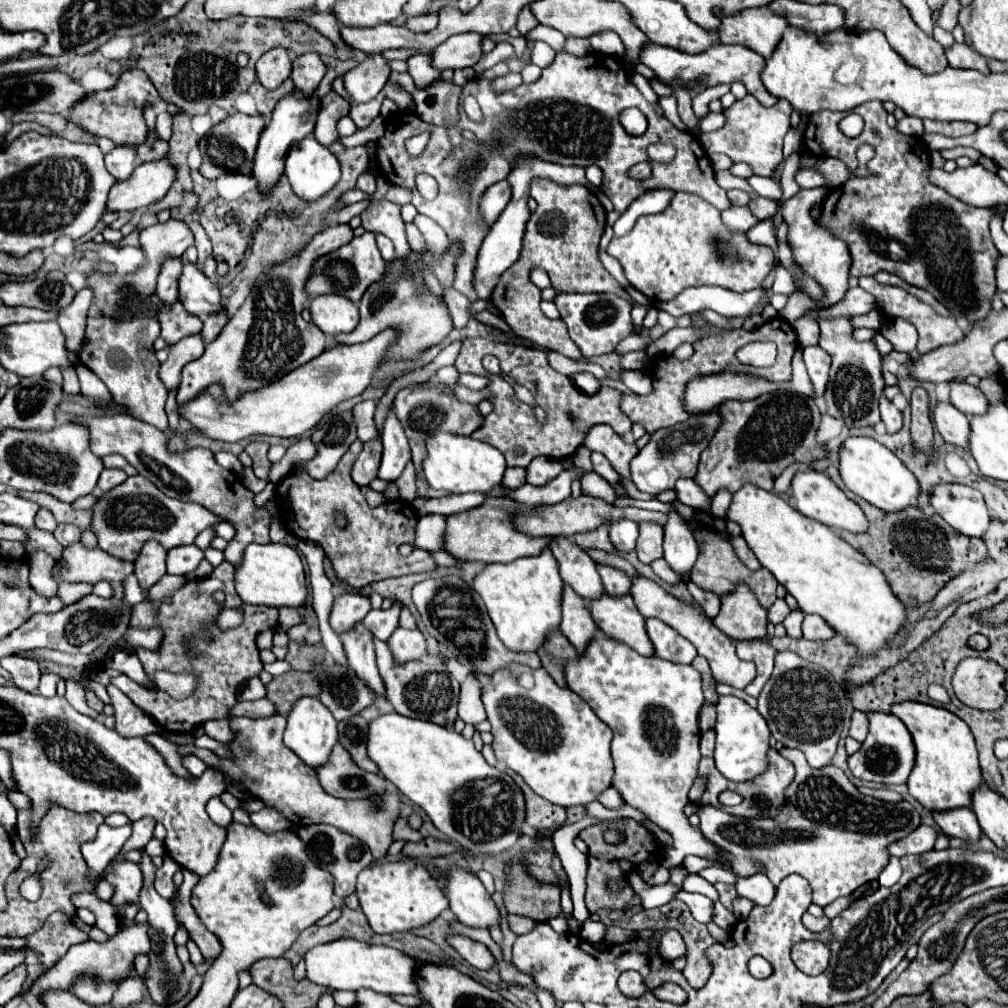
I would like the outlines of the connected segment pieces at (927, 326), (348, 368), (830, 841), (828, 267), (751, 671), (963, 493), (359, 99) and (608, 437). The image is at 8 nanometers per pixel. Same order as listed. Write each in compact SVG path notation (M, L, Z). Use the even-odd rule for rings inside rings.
M859 277L859 285L861 289L873 293L877 297L877 307L887 315L887 317L903 317L907 321L911 321L917 331L919 331L919 343L917 343L917 353L929 353L941 345L949 345L949 343L957 343L963 337L963 331L957 327L953 317L941 317L935 313L935 309L927 303L923 303L921 299L913 297L911 293L907 293L901 287L889 287L889 285L879 285L873 277Z
M383 331L373 339L357 345L337 345L323 351L319 357L301 365L293 373L277 379L273 385L259 387L255 391L241 393L235 401L229 401L221 383L213 383L203 389L197 397L187 401L177 409L179 417L189 421L189 425L201 435L213 441L235 443L251 435L279 435L279 437L299 437L313 429L323 415L327 415L335 405L355 395L361 395L369 385L375 369L381 365L385 349L397 339L397 331Z
M779 749L779 753L789 759L795 765L795 779L791 785L785 789L785 805L781 807L779 815L773 819L743 819L729 815L717 807L701 807L699 817L701 825L699 829L703 835L715 843L719 849L729 853L733 857L731 869L741 877L751 877L757 873L763 873L771 879L771 883L777 885L781 879L785 879L791 873L797 873L805 877L811 885L813 897L811 901L819 907L829 905L841 895L851 895L857 887L875 881L883 867L889 863L889 851L887 847L893 841L903 839L911 831L915 831L921 825L919 813L913 809L909 801L901 803L885 803L875 797L867 797L857 791L857 787L847 779L847 775L835 767L835 765L825 765L821 769L813 769L807 761L805 755L797 749Z
M817 187L812 189L801 189L793 199L789 199L784 203L780 201L778 209L784 221L789 225L789 231L787 231L787 245L791 247L791 253L793 253L793 263L799 265L801 273L809 275L811 279L815 279L821 289L823 289L823 299L821 301L813 301L809 297L809 293L803 291L803 285L799 279L795 279L795 291L789 295L789 301L787 305L779 311L779 317L781 319L787 319L789 323L797 321L799 317L803 317L807 311L821 311L821 309L827 309L827 307L833 307L835 303L843 301L847 289L849 289L849 267L851 267L851 255L849 255L849 249L845 245L843 239L835 237L829 229L817 225L813 219L811 219L810 208L815 204L821 204L822 200L826 199L828 190L824 187Z
M637 577L633 579L633 587L631 587L635 605L639 609L639 613L649 619L649 617L657 617L661 619L665 625L673 627L679 635L683 635L687 641L691 641L697 649L697 653L701 657L705 657L711 665L711 673L715 677L715 683L727 683L731 687L737 689L745 689L753 679L755 679L755 663L751 661L743 661L737 657L735 653L735 643L725 637L709 617L705 617L705 613L701 609L695 609L687 603L683 603L681 599L673 597L671 593L667 593L661 585L657 585L655 581L647 579L647 577Z
M939 483L931 489L931 507L961 535L981 537L989 527L989 511L983 495L973 487Z
M367 55L363 61L359 61L357 67L353 67L349 73L343 75L345 89L349 91L353 103L365 103L377 97L377 93L383 89L383 85L389 79L389 63L383 61L381 65L375 61L375 57Z
M595 425L585 439L585 447L603 453L611 467L621 477L629 479L629 463L639 451L635 443L625 443L609 425Z

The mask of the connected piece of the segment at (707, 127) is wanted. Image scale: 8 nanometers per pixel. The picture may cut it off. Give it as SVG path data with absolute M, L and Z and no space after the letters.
M709 113L707 117L699 119L701 131L717 131L725 125L725 115L723 113Z

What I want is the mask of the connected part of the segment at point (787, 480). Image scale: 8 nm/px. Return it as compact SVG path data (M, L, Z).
M793 463L793 465L789 465L789 467L781 473L781 477L775 481L773 493L787 493L787 491L789 491L789 485L791 485L791 477L793 477L793 473L799 471L801 467L803 467L801 463Z

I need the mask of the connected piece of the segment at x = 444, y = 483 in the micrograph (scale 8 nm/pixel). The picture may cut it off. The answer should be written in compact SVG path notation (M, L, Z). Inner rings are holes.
M437 433L425 439L427 455L423 459L423 473L427 483L433 489L445 489L455 495L459 493L489 493L501 483L501 477L507 469L501 451L493 449L489 443L477 441L467 435L455 433Z

